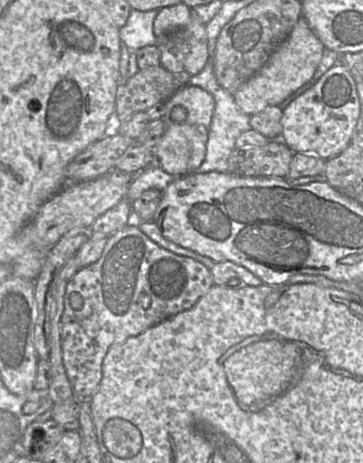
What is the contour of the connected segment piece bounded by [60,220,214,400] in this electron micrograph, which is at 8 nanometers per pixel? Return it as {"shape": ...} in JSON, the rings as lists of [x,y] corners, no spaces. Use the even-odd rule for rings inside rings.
{"shape":[[[136,221],[111,234],[101,257],[76,272],[68,281],[61,316],[62,360],[76,400],[89,400],[102,379],[102,364],[108,350],[160,322],[193,307],[214,285],[210,269],[191,258],[158,246],[142,233]]]}

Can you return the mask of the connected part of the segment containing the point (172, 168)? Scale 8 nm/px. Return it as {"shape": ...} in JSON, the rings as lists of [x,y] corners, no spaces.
{"shape":[[[186,85],[174,93],[165,103],[164,133],[153,149],[155,164],[166,173],[183,177],[195,173],[206,155],[209,128],[215,108],[211,94],[197,87]]]}

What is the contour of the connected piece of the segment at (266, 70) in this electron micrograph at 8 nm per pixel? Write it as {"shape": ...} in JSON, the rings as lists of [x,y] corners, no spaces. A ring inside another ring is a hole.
{"shape":[[[301,17],[288,38],[270,56],[264,66],[232,95],[242,112],[249,116],[278,106],[301,86],[310,81],[318,68],[326,47]]]}

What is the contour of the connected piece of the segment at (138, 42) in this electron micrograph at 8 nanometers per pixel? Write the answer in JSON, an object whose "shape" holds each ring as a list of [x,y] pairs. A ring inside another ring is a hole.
{"shape":[[[131,10],[126,24],[120,28],[122,43],[130,51],[137,51],[156,43],[154,20],[158,10],[136,11]]]}

